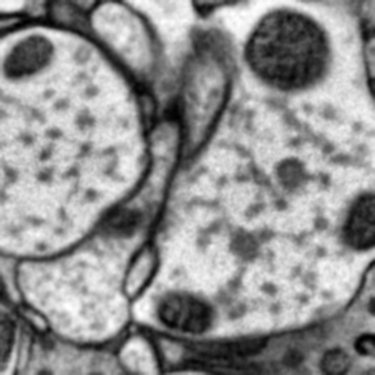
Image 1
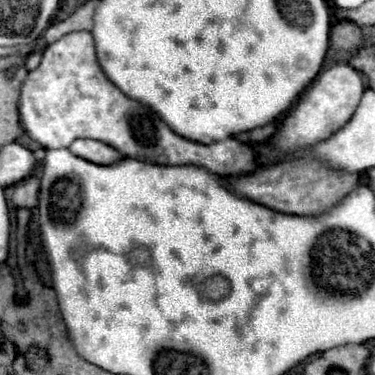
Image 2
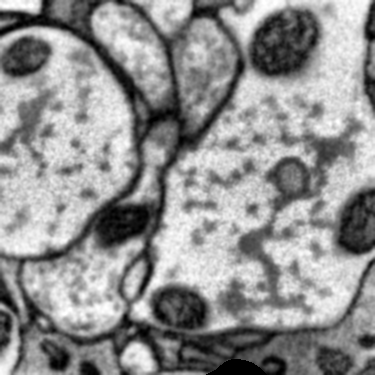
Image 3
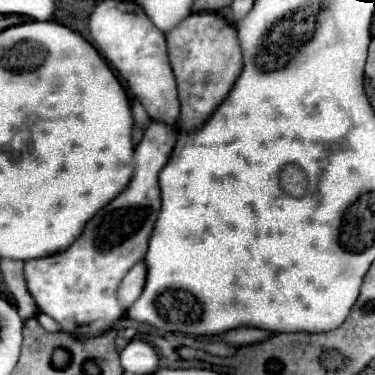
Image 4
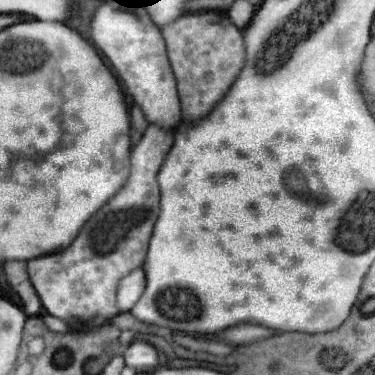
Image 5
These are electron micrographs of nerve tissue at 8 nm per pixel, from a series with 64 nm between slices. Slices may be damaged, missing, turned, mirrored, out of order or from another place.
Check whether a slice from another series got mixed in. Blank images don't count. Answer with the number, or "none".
none

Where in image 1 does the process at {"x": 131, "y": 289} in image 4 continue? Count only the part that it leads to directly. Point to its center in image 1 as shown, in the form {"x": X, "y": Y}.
{"x": 145, "y": 262}

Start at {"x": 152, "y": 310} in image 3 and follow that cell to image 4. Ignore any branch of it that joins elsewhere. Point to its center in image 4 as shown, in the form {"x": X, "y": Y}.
{"x": 231, "y": 250}

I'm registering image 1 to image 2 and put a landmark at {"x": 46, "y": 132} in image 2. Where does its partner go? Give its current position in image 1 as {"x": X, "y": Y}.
{"x": 112, "y": 319}

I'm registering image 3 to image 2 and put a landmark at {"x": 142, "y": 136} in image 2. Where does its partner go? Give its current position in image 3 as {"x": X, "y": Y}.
{"x": 130, "y": 225}

